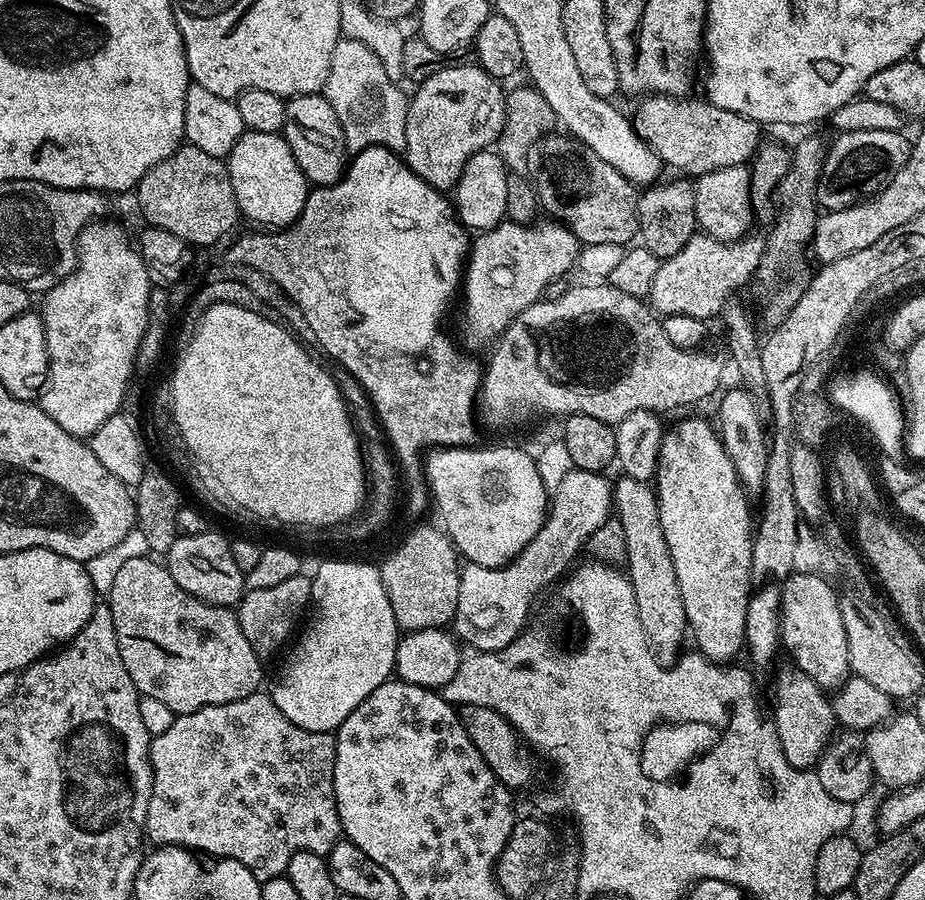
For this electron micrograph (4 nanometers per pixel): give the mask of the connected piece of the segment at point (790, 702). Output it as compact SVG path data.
M787 667L776 676L776 736L790 766L811 769L837 731L836 715L825 689L815 684L801 668Z

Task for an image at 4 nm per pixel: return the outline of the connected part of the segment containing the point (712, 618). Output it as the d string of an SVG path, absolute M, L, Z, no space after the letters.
M692 416L689 420L680 420L673 428L669 427L665 431L660 443L660 458L656 461L656 474L654 477L654 491L658 502L658 514L662 522L662 530L666 538L666 546L670 550L670 558L674 562L674 574L678 574L678 590L682 590L682 606L686 610L688 627L691 639L696 639L695 647L701 656L706 656L710 660L717 662L732 662L739 652L745 647L744 631L746 630L746 612L748 599L750 597L751 582L751 552L754 533L754 512L748 509L750 497L740 485L738 474L734 470L734 462L730 462L730 454L722 446L717 429L712 428L704 420Z

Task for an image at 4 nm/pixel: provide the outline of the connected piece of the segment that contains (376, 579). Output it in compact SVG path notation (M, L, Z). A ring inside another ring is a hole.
M324 558L316 568L316 576L311 577L312 582L312 599L310 601L310 616L312 612L312 621L308 624L308 629L304 633L299 633L300 641L296 645L291 645L292 653L288 656L288 661L284 664L284 669L280 672L280 677L273 682L270 687L270 695L274 706L278 706L278 710L282 710L282 714L286 714L286 718L290 718L290 722L294 722L294 726L302 726L302 730L314 730L315 732L335 733L340 727L340 723L348 717L348 715L363 702L370 694L374 694L374 690L378 690L378 686L382 686L393 675L396 667L396 646L398 643L398 629L396 619L394 618L394 610L390 610L390 598L386 598L386 590L384 584L380 580L379 567L374 563L363 564L360 558Z

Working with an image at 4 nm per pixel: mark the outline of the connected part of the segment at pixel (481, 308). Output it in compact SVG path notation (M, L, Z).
M505 222L488 232L479 233L471 241L462 277L464 309L460 312L458 335L459 343L465 349L487 349L515 316L547 293L550 282L567 277L567 272L573 270L578 255L576 235L563 223L540 223Z

